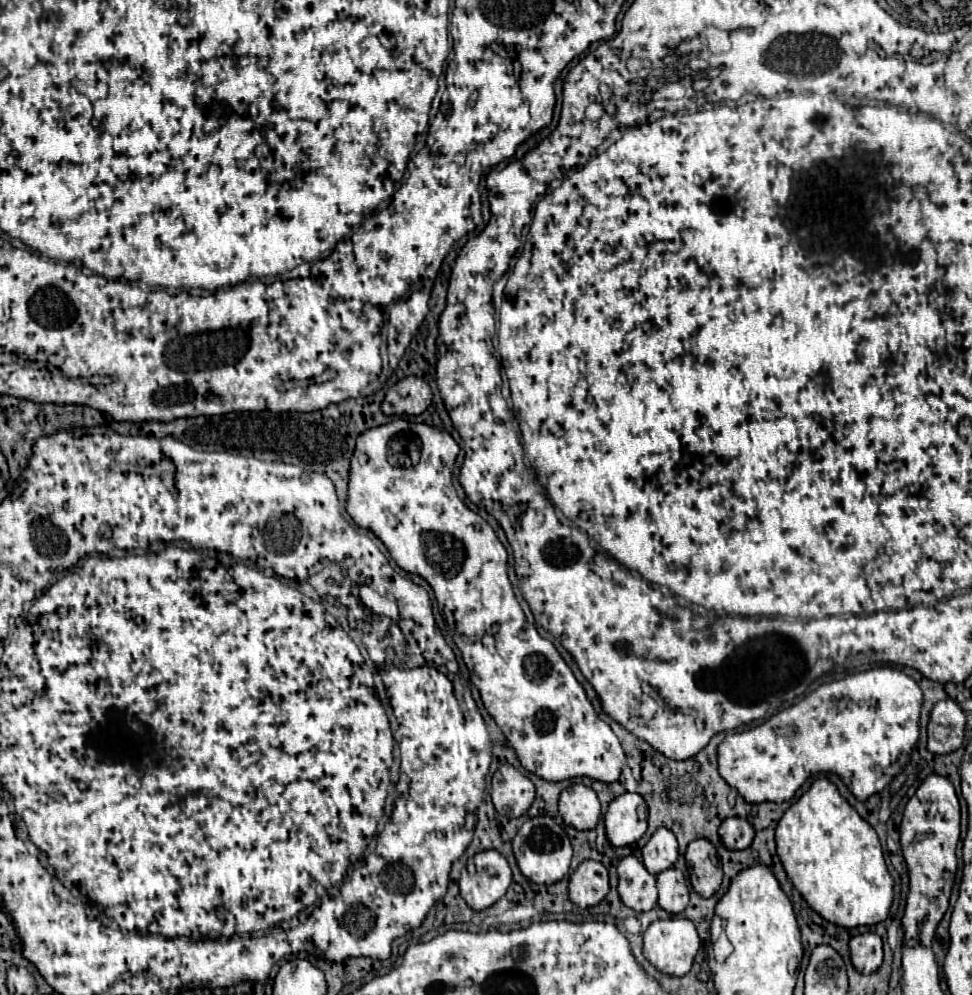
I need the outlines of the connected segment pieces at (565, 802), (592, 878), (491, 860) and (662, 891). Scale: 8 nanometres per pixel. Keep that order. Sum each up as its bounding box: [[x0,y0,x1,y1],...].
[[559,784,601,830],[569,860,607,908],[461,850,511,910],[657,868,689,914]]

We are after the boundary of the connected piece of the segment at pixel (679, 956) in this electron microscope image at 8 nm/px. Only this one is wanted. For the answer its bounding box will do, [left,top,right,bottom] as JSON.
[643,916,701,976]

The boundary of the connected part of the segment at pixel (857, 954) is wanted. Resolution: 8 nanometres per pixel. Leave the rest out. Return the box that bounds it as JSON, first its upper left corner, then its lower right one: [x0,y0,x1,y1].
[849,932,883,974]

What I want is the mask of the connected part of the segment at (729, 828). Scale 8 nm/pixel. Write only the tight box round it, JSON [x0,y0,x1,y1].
[719,816,755,850]

